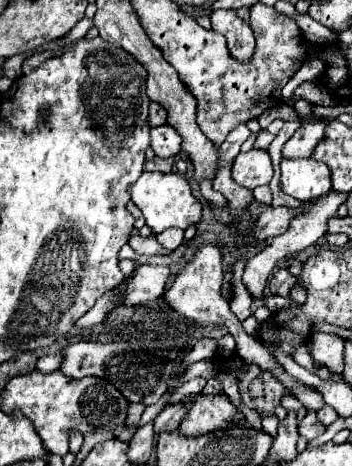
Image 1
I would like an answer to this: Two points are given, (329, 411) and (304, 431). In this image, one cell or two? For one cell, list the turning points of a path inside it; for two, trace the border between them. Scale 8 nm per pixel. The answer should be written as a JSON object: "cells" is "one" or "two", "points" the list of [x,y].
{"cells":"two","points":[[316,413],[317,420],[321,422],[321,424],[324,424],[326,427]]}

